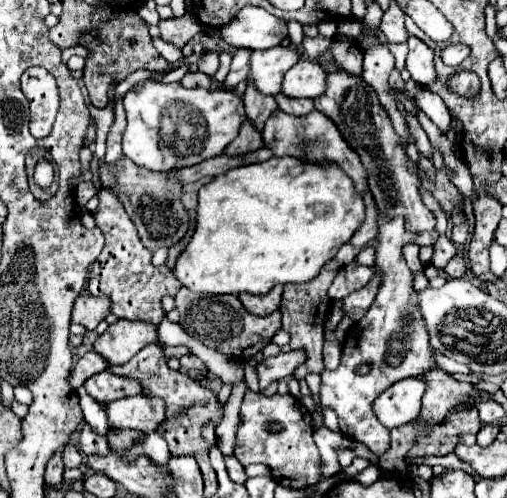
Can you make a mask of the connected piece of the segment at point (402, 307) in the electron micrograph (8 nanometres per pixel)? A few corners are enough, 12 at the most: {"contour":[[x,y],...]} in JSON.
{"contour":[[378,211],[378,295],[324,371],[320,409],[376,457],[390,431],[372,401],[434,367],[402,247]]}

